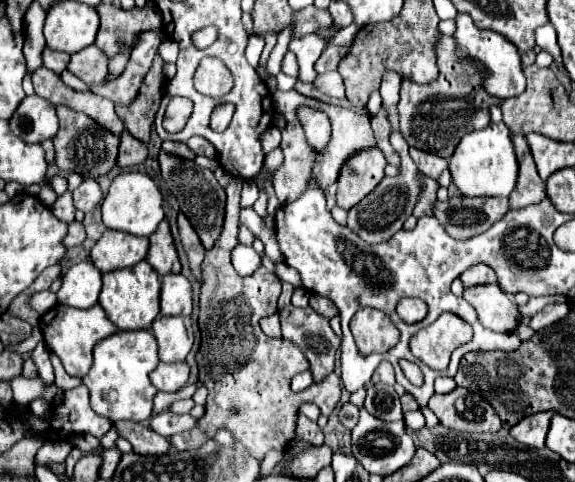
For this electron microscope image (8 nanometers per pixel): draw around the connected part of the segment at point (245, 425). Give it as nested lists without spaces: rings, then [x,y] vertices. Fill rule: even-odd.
[[[233,178],[227,192],[227,214],[221,232],[221,240],[213,246],[213,252],[205,254],[201,264],[201,294],[199,294],[199,330],[201,348],[197,352],[199,380],[209,390],[207,412],[197,422],[193,432],[171,438],[171,444],[179,452],[197,450],[211,440],[219,430],[229,430],[237,442],[241,442],[255,460],[263,460],[269,450],[287,450],[297,428],[299,407],[311,398],[318,398],[318,406],[325,406],[329,416],[341,397],[340,377],[331,372],[323,382],[315,383],[303,392],[291,390],[291,378],[307,370],[303,352],[283,338],[269,338],[263,334],[259,320],[277,312],[277,298],[281,294],[281,280],[261,268],[249,278],[235,272],[231,264],[231,252],[239,244],[239,196],[243,180]]]

